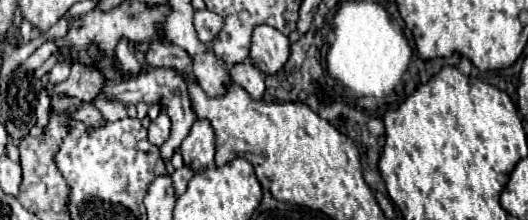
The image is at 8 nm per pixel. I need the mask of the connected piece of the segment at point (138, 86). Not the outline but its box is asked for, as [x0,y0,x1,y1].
[102,68,196,160]

